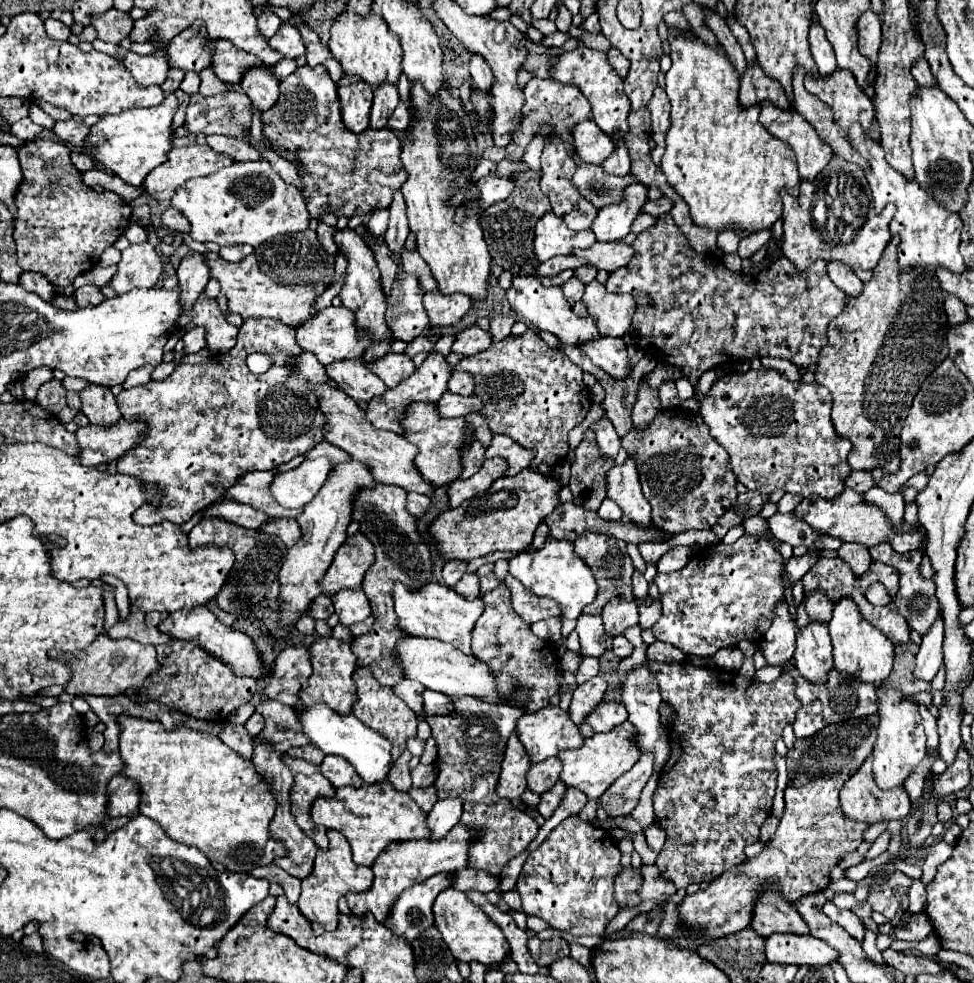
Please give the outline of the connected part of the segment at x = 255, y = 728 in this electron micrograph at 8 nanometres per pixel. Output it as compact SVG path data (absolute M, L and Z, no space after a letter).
M253 713L251 717L249 717L249 721L245 723L245 727L247 727L247 731L255 737L255 735L259 735L261 731L263 731L263 727L265 727L265 719L263 719L263 715L261 713Z

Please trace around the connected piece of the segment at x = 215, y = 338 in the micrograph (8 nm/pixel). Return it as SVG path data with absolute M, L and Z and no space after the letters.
M205 293L199 295L193 309L187 311L181 321L185 325L201 325L207 331L207 349L211 353L227 353L237 339L237 327L227 323L225 313L219 309L215 299L209 299Z

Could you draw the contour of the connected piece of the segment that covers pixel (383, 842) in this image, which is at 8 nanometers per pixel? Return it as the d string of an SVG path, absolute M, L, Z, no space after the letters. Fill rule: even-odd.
M391 783L363 785L363 789L343 787L337 791L337 797L317 799L313 803L311 817L315 823L325 825L327 829L345 833L351 845L355 863L365 867L371 867L379 857L379 853L383 853L383 849L387 849L389 843L429 837L427 813L409 797L409 793L397 791Z

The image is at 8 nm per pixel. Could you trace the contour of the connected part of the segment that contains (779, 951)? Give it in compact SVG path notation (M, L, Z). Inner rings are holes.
M771 935L765 939L767 961L791 965L827 965L839 959L839 953L813 935Z

